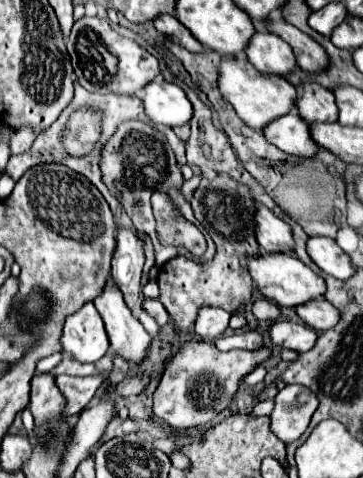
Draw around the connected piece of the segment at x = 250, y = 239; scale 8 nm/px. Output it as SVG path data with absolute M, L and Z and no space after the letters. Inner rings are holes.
M217 175L211 181L203 181L195 189L191 207L193 207L195 219L209 231L217 247L217 253L207 263L195 263L179 255L161 267L157 277L157 283L161 289L159 301L165 305L177 329L183 329L183 331L193 327L197 311L203 305L223 307L229 313L243 309L253 295L253 279L247 271L245 261L249 257L261 255L261 247L253 235L257 201L253 199L249 187L235 183L235 179L231 179L229 175ZM219 229L225 229L225 233L223 235L217 233Z

